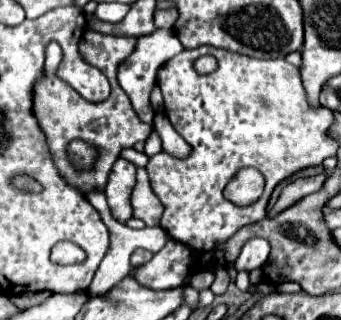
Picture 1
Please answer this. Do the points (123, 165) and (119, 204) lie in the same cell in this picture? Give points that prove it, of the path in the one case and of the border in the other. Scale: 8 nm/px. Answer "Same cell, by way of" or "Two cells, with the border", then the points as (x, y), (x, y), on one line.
Same cell, by way of (119, 168)

